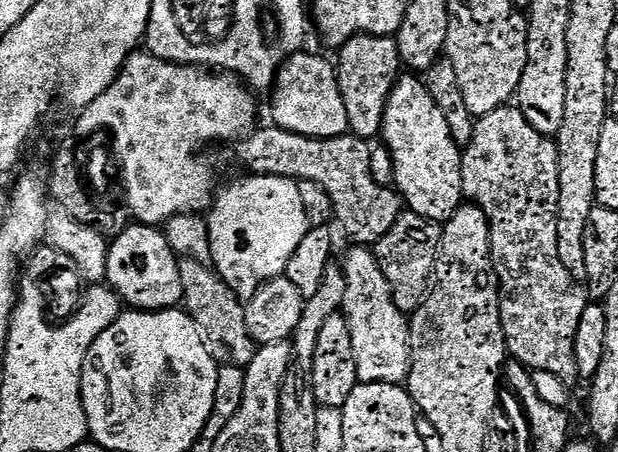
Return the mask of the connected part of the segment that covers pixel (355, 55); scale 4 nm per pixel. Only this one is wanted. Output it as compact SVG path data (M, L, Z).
M360 34L346 42L338 55L336 73L341 99L345 99L345 115L349 115L349 130L356 137L378 138L383 132L383 116L389 95L403 67L395 38Z

